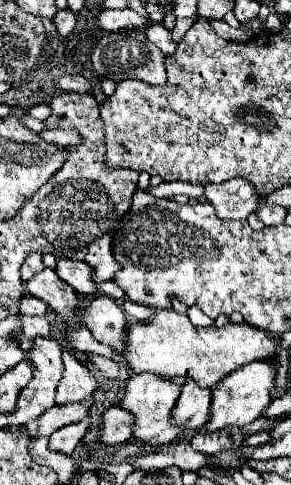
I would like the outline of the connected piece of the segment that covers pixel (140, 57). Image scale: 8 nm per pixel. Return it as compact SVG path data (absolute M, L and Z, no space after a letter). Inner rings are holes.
M121 31L121 33L109 33L101 37L97 47L91 55L93 69L115 83L125 79L139 79L149 85L163 85L167 83L167 71L165 71L165 55L145 37L143 31Z

